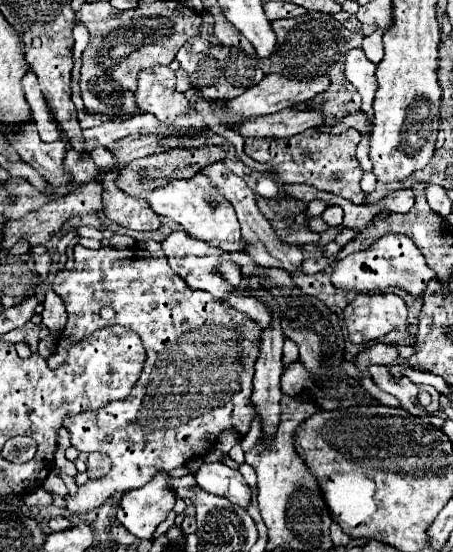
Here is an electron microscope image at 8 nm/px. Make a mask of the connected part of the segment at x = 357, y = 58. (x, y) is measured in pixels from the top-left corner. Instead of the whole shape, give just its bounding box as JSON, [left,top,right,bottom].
[346,49,376,119]

